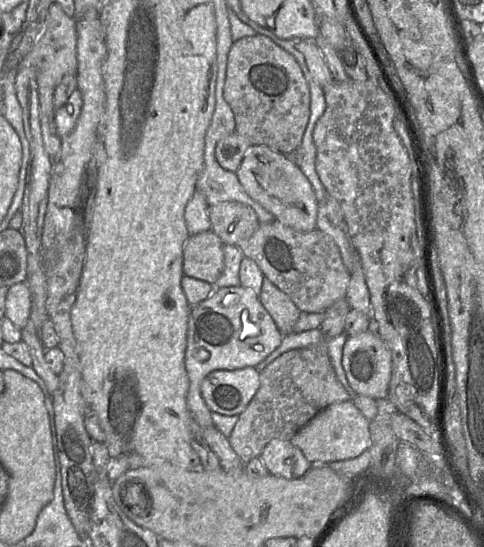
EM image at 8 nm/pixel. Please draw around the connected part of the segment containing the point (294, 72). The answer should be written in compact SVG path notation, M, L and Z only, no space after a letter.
M255 35L252 37L245 37L233 43L228 56L226 82L224 86L224 99L230 105L236 121L236 131L239 135L247 138L251 145L265 145L270 149L288 155L294 152L302 143L302 138L306 130L309 118L310 118L310 90L308 84L304 78L302 70L295 60L295 58L276 45L273 41L263 35Z

